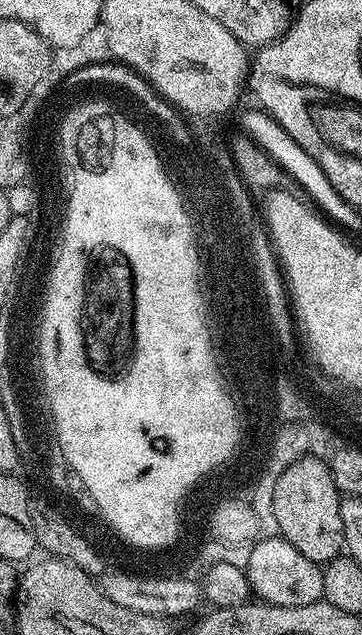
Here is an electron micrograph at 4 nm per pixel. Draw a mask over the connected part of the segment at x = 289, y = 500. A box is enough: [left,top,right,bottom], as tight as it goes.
[270,458,344,565]

